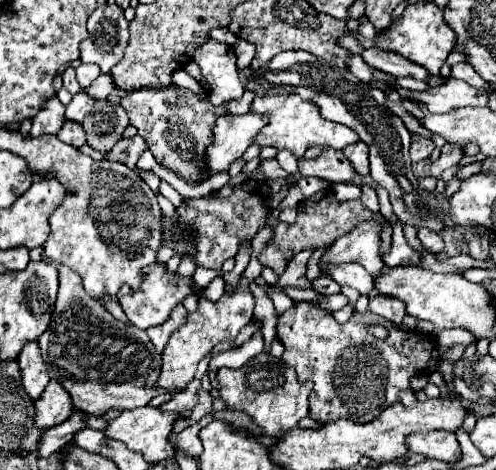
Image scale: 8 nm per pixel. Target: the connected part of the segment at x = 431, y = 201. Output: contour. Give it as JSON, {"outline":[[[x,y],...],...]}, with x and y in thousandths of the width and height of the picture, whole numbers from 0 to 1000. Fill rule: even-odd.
{"outline":[[[575,109],[567,117],[554,117],[542,138],[506,151],[494,177],[494,189],[510,194],[522,206],[534,202],[571,202],[571,198],[599,198],[607,211],[623,219],[639,219],[647,249],[663,257],[692,262],[708,270],[728,300],[744,313],[744,347],[748,347],[748,377],[756,389],[772,394],[784,406],[784,423],[792,436],[796,457],[808,466],[808,474],[825,474],[837,483],[861,483],[881,496],[893,487],[893,445],[881,432],[877,411],[849,406],[841,377],[829,364],[829,283],[817,270],[817,262],[780,228],[776,198],[760,185],[752,185],[752,228],[744,223],[744,189],[700,147],[671,143],[667,134],[643,130],[635,117],[623,117],[615,109],[595,113],[587,126],[587,109]],[[567,151],[591,151],[603,160],[599,181],[554,181],[554,155]]]}

